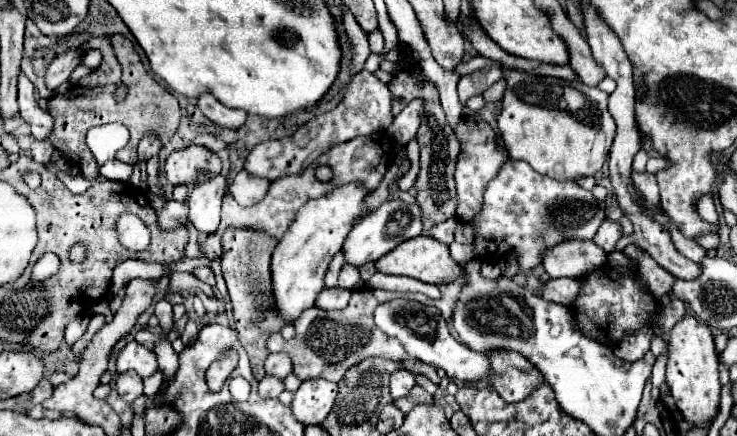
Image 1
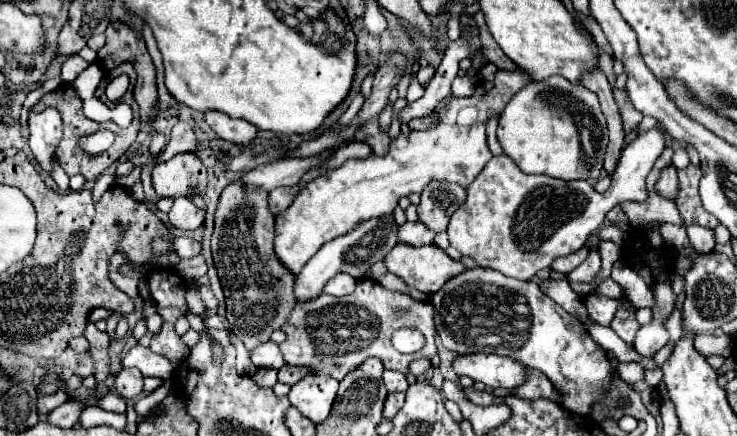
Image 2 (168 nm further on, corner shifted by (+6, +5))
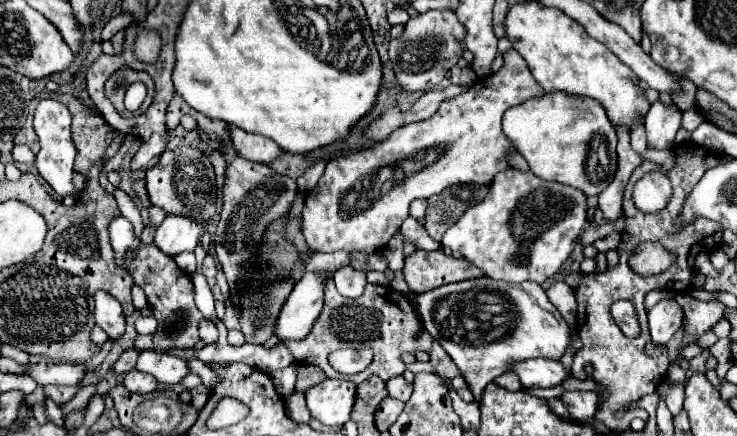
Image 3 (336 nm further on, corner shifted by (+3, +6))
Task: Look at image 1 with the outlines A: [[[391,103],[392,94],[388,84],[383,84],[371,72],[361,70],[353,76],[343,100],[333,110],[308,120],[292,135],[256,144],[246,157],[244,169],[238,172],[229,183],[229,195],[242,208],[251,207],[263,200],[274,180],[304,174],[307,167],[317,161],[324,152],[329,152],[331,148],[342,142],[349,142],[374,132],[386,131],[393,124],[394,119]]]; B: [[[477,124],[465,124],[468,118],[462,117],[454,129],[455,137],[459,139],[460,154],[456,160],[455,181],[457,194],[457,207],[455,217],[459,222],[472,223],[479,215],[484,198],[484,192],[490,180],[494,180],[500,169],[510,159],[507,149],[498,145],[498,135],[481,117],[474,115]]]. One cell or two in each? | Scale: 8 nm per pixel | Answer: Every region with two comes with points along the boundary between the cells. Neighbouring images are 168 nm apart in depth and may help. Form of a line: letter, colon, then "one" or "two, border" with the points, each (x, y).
A: two, border (243, 169), (257, 176), (271, 181)
B: one

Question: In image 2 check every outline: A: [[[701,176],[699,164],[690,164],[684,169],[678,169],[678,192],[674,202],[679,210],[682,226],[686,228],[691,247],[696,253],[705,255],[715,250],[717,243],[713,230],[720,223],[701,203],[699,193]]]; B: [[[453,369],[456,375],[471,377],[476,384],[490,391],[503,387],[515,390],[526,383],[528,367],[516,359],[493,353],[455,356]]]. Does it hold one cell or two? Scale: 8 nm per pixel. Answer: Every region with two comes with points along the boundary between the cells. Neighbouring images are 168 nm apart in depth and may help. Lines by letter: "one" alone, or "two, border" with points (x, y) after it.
A: two, border (685, 227), (690, 224), (699, 224), (712, 230)
B: one

